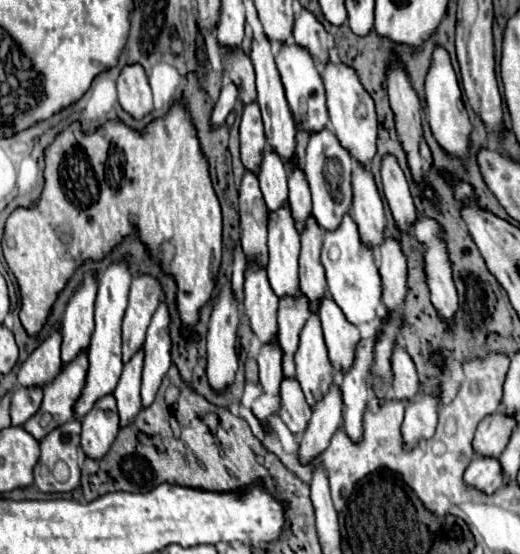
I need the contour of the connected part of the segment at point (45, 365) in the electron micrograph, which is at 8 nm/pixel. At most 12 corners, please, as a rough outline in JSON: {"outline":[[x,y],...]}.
{"outline":[[61,324],[27,356],[17,380],[45,386],[61,368]]}

